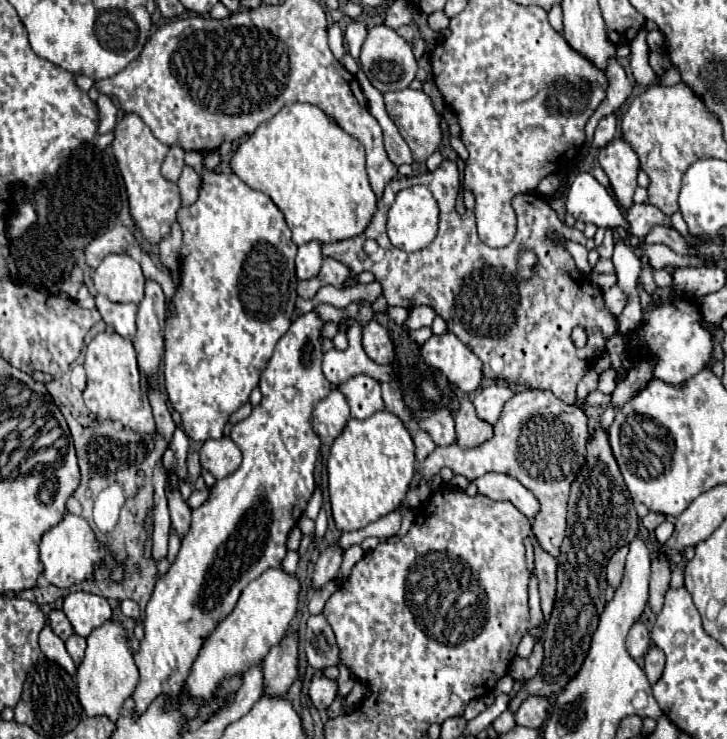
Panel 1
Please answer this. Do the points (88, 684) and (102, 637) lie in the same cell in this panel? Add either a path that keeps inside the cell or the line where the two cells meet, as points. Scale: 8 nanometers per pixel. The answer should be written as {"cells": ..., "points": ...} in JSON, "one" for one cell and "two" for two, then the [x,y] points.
{"cells":"one","points":[[85,675]]}

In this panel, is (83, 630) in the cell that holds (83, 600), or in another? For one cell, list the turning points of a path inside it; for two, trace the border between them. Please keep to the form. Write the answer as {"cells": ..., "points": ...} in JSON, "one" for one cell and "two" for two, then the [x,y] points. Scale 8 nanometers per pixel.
{"cells":"one","points":[[79,626]]}

